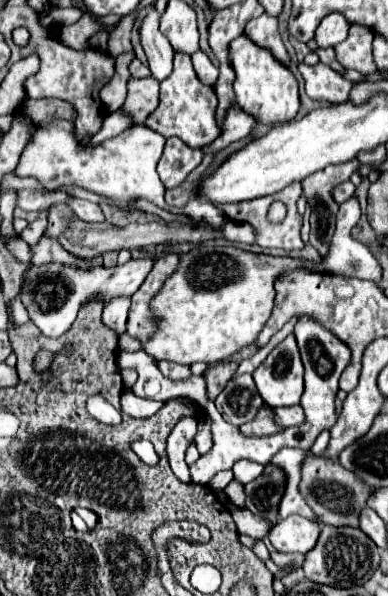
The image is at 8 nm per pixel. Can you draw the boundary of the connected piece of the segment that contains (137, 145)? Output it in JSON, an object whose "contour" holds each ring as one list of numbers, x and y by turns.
{"contour":[[72,121,40,123,20,157,16,173,20,177,32,175,40,179,46,189,58,189,60,185,84,187,96,195,112,199,124,213,130,213,130,203,140,199,164,207,166,187,156,173,164,143,166,139,160,133,144,125,132,125,120,135,106,139,98,147,88,147,72,137]]}

